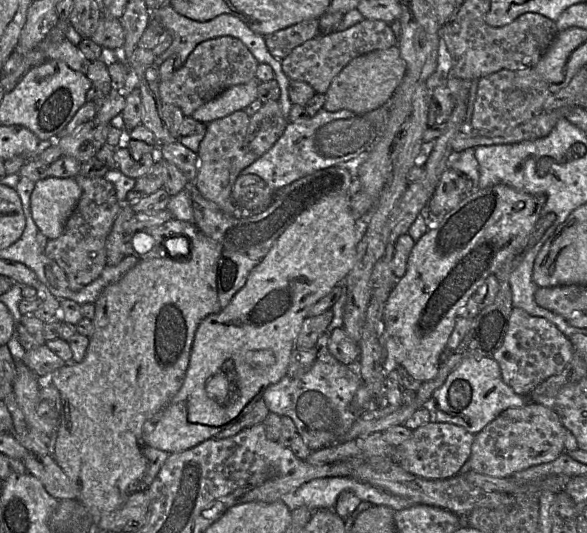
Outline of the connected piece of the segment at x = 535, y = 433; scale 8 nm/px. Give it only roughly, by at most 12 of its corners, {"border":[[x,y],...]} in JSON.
{"border":[[529,402],[474,437],[460,474],[508,478],[565,451],[558,414]]}

